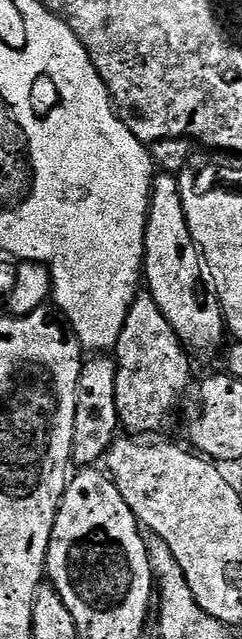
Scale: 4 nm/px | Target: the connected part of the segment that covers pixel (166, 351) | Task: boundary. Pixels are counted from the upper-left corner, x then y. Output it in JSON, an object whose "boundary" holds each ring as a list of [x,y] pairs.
{"boundary":[[[137,294],[114,349],[116,401],[125,433],[156,432],[167,422],[192,380],[192,364],[187,355],[185,345],[180,343],[174,326],[166,322],[166,314],[162,314],[158,302],[154,302],[151,294]]]}

